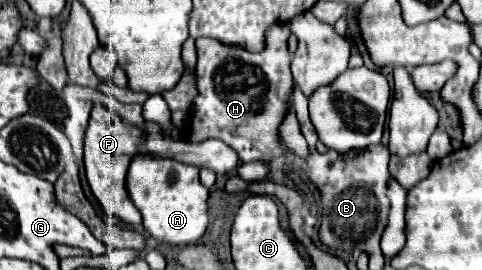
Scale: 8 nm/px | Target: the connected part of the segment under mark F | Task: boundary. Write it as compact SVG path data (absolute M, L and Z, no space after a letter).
M96 104L90 114L90 124L84 136L84 166L86 180L90 184L92 194L96 196L102 210L112 218L120 218L126 224L138 226L142 224L142 216L138 208L134 208L132 200L126 192L126 172L130 160L138 154L138 144L142 144L142 128L132 124L124 124L122 118L110 112L106 106Z

